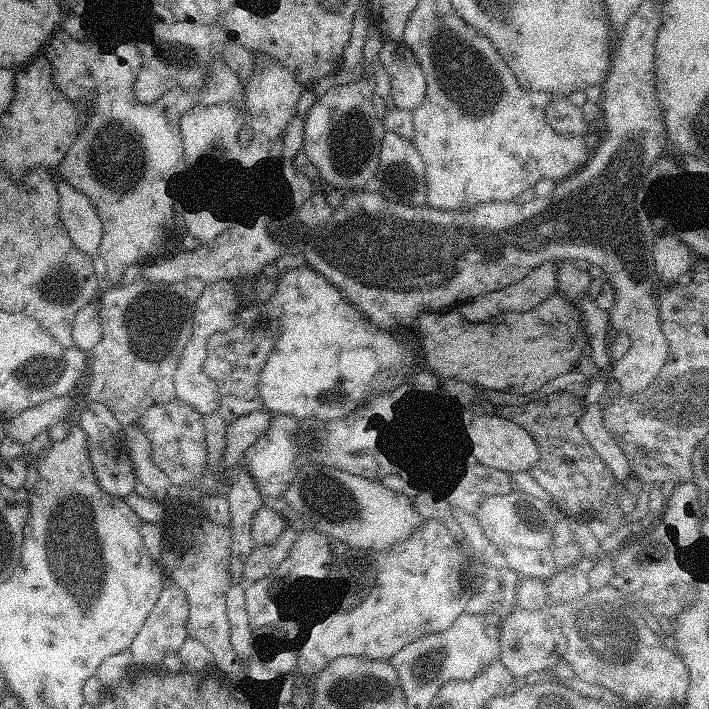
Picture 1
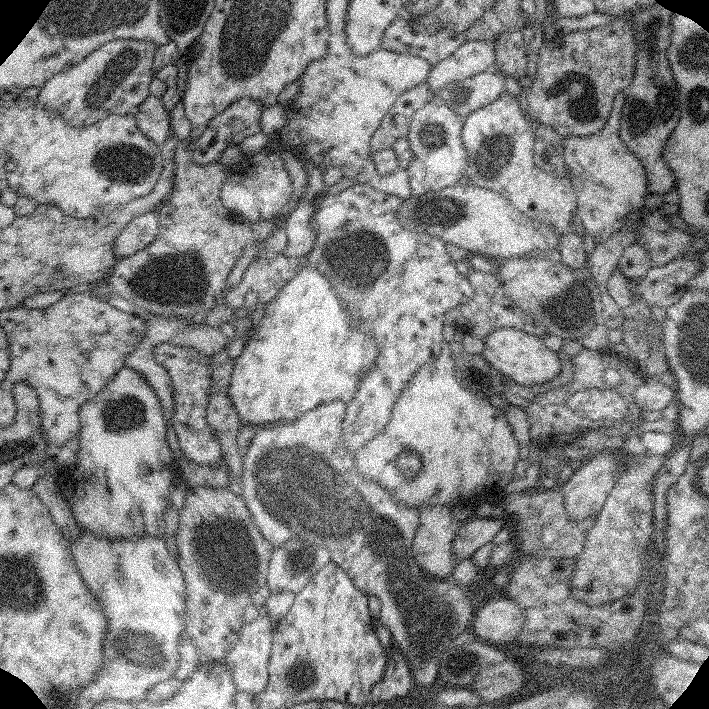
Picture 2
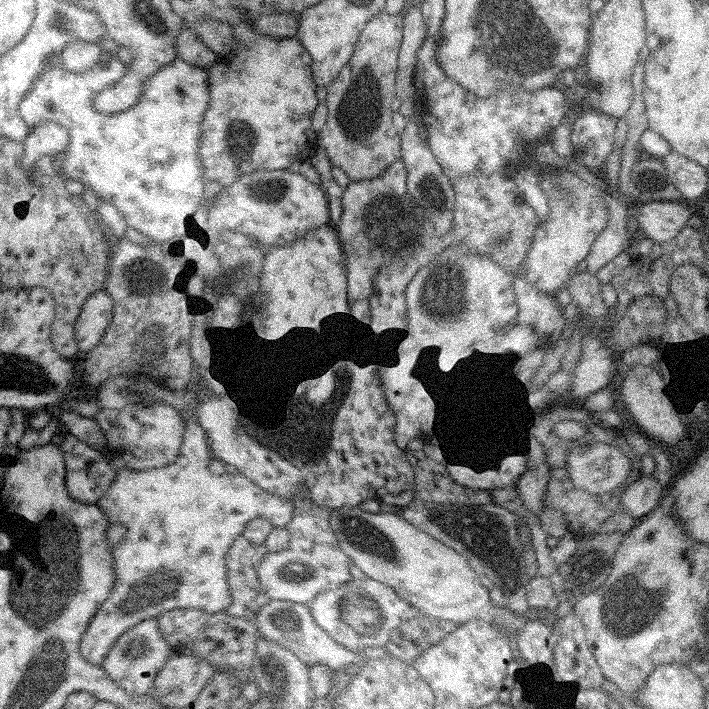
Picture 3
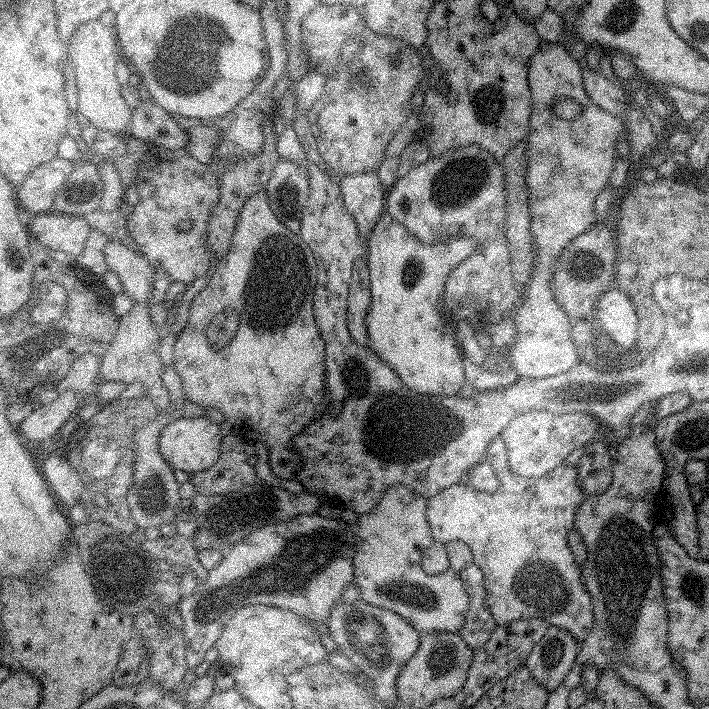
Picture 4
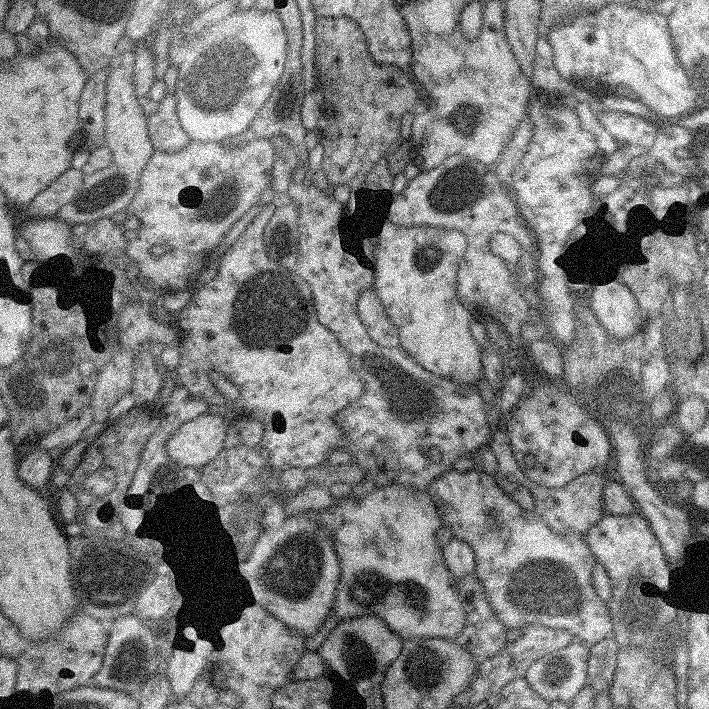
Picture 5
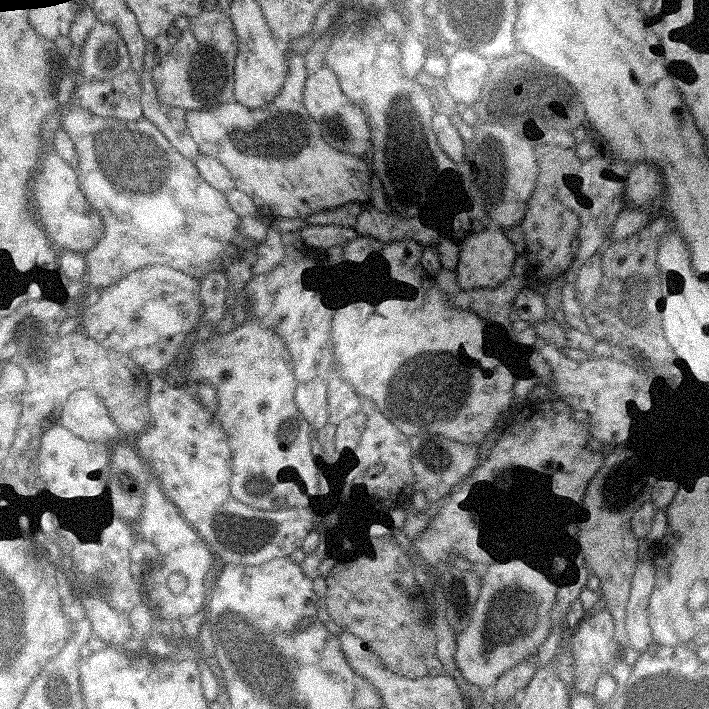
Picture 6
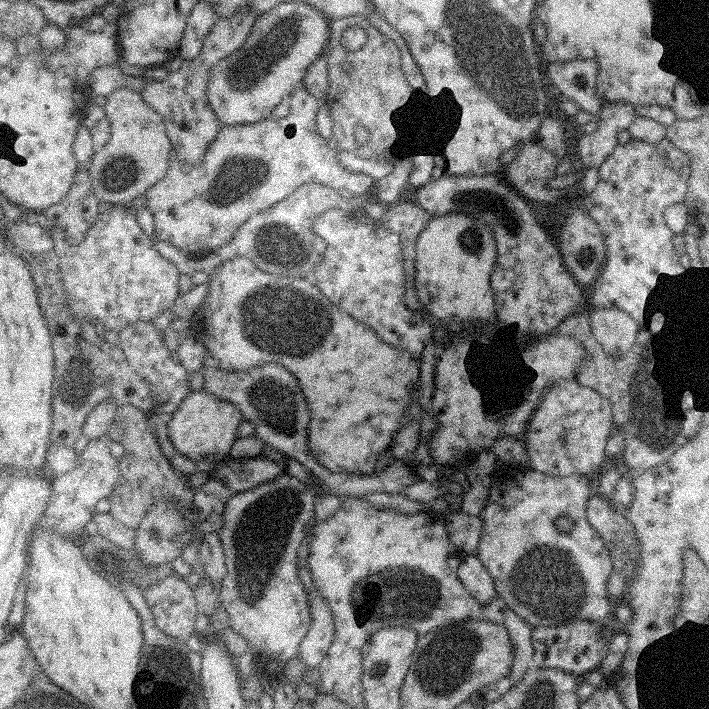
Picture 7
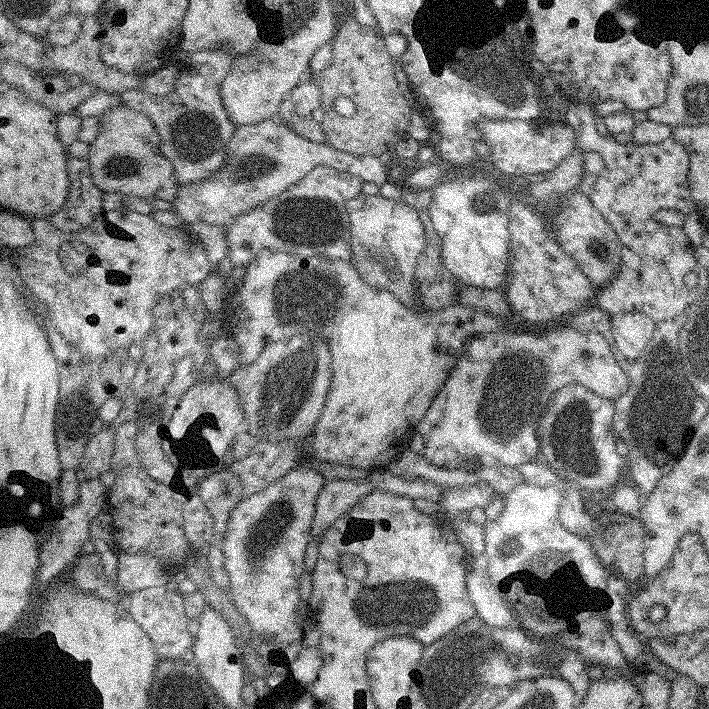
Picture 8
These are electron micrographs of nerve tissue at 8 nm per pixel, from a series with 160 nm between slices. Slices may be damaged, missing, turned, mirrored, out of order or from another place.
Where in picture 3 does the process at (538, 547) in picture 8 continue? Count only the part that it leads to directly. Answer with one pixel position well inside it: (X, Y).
(184, 515)

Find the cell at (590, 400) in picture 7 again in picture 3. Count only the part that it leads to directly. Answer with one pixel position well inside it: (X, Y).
(156, 431)

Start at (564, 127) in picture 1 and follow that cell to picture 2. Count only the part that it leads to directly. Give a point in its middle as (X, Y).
(396, 680)

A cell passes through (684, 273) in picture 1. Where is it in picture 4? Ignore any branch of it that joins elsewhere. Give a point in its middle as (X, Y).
(57, 232)

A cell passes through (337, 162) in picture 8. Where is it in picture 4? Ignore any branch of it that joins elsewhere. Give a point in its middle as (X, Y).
(176, 187)

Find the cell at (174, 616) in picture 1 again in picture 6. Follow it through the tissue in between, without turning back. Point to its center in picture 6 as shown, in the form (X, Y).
(106, 52)

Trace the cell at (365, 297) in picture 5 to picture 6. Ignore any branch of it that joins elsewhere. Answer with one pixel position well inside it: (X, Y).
(312, 398)

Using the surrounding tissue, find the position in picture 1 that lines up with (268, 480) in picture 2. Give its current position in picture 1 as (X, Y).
(348, 232)

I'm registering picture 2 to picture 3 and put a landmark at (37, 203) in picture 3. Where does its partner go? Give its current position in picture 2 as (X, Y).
(12, 278)

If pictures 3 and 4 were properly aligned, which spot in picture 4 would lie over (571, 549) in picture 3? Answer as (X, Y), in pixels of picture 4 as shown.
(128, 539)

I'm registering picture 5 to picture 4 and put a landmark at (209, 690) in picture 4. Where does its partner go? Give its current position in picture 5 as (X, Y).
(195, 697)

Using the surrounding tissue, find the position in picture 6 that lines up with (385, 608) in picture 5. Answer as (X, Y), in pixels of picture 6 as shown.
(261, 126)

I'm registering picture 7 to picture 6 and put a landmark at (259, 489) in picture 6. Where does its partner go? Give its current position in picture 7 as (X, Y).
(459, 249)

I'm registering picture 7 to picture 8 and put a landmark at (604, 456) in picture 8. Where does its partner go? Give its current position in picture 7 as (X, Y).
(601, 452)

